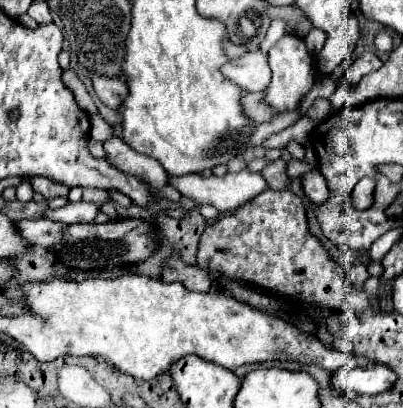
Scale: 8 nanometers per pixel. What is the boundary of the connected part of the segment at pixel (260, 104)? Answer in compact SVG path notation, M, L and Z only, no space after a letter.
M244 93L244 111L254 123L270 123L276 117L276 111L264 101L264 93Z

